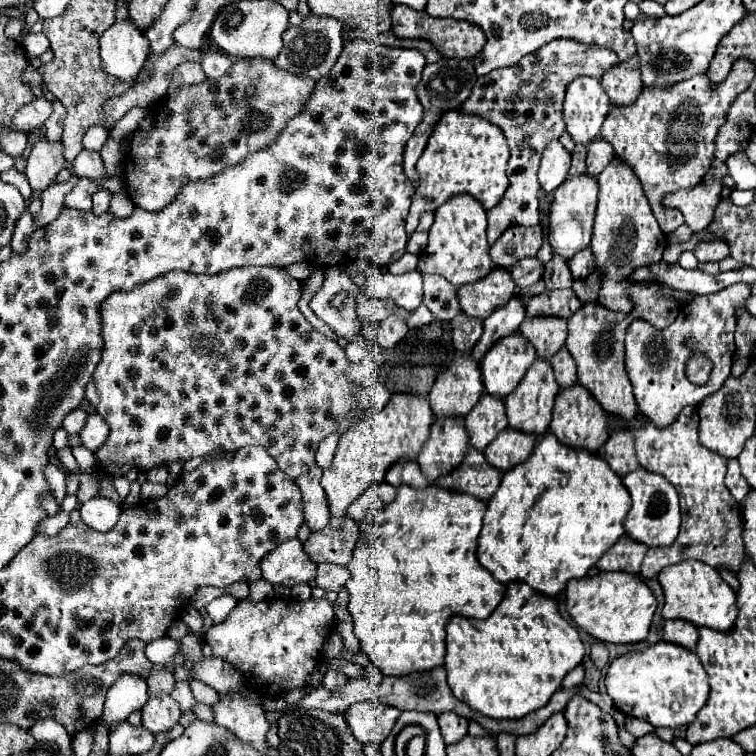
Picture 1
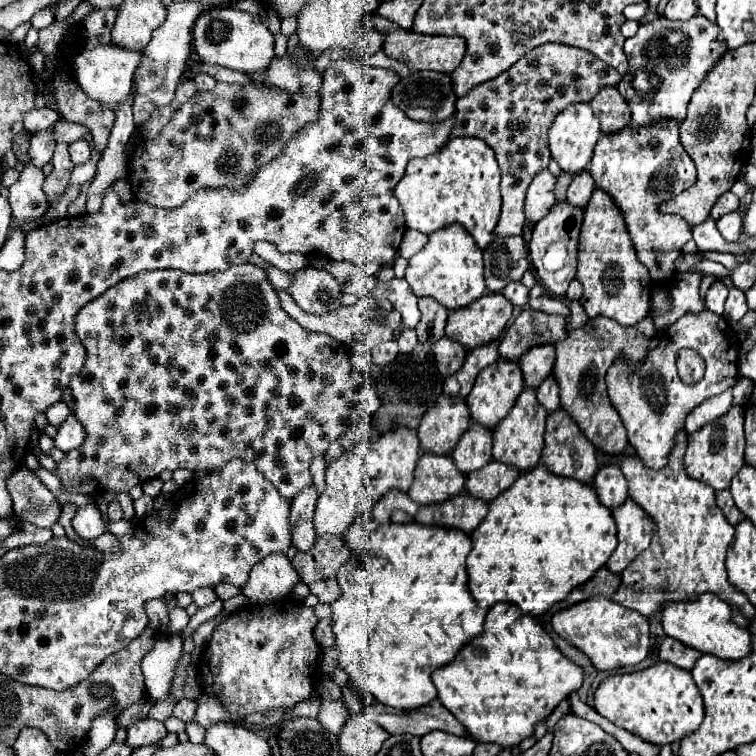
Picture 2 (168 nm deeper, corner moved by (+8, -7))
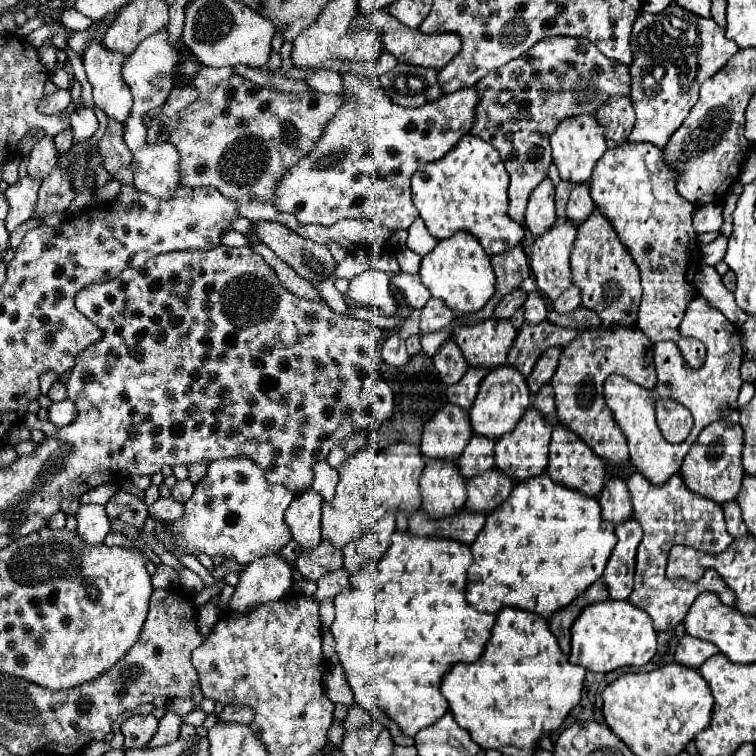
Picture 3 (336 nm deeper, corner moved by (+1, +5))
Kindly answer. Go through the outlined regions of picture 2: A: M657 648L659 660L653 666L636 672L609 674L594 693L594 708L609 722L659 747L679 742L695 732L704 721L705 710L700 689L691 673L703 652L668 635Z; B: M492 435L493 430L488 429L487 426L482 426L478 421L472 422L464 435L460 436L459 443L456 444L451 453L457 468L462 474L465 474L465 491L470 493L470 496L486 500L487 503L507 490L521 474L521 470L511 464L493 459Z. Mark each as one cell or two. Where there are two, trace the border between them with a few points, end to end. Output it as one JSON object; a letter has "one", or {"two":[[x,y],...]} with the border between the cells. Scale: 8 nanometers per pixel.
{"A":{"two":[[658,660],[668,661],[690,671]]},"B":{"two":[[492,459],[482,467],[465,475]]}}

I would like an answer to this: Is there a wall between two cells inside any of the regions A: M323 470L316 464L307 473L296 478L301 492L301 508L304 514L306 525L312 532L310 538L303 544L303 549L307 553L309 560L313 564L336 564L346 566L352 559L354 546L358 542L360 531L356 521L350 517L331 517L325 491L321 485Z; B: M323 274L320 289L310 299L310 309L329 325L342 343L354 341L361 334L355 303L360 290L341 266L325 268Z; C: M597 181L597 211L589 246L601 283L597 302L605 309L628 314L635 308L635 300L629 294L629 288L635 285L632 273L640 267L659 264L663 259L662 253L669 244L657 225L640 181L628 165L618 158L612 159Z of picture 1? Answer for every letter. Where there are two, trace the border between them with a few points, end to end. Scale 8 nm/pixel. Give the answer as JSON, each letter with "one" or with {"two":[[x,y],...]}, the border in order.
{"A":{"two":[[331,517],[322,528],[312,532]]},"B":"one","C":"one"}

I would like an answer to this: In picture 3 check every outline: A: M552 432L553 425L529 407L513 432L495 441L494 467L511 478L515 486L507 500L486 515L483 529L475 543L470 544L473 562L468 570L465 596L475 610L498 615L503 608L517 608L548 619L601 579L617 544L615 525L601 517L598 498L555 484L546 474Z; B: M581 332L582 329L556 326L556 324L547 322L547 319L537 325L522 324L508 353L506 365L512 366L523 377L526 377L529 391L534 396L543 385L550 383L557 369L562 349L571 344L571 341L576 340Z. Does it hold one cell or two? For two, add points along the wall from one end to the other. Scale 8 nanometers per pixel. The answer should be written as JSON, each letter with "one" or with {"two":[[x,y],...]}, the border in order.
{"A":{"two":[[545,473],[543,472],[515,483]]},"B":{"two":[[562,348],[557,346],[549,347],[536,360],[528,377]]}}

